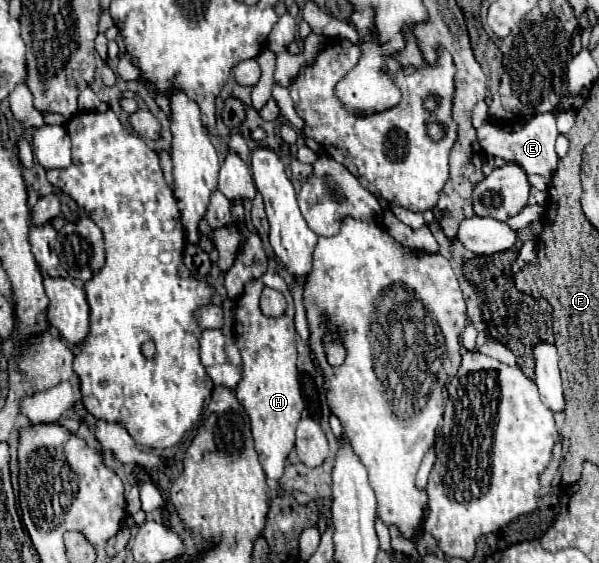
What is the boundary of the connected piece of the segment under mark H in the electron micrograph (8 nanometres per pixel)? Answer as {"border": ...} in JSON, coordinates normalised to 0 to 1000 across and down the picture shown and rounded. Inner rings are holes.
{"border":[[[451,465],[447,483],[434,497],[411,504],[407,522],[394,533],[394,575],[401,579],[391,590],[394,615],[404,632],[404,675],[397,679],[391,700],[417,739],[417,757],[427,785],[427,799],[437,821],[437,831],[447,849],[464,853],[474,842],[474,821],[491,796],[491,767],[508,728],[508,710],[497,682],[494,657],[494,586],[491,586],[491,540],[481,515],[481,504],[464,487],[461,469]],[[451,508],[467,515],[481,536],[477,561],[451,565],[434,551],[437,512]]]}

